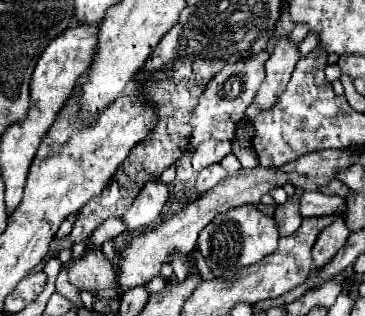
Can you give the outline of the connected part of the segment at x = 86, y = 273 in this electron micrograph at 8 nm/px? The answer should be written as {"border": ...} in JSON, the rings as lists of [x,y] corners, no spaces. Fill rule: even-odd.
{"border":[[[86,247],[82,259],[68,269],[68,277],[74,287],[88,289],[94,297],[116,297],[116,293],[108,293],[108,285],[112,285],[112,263],[104,257],[102,249]]]}

